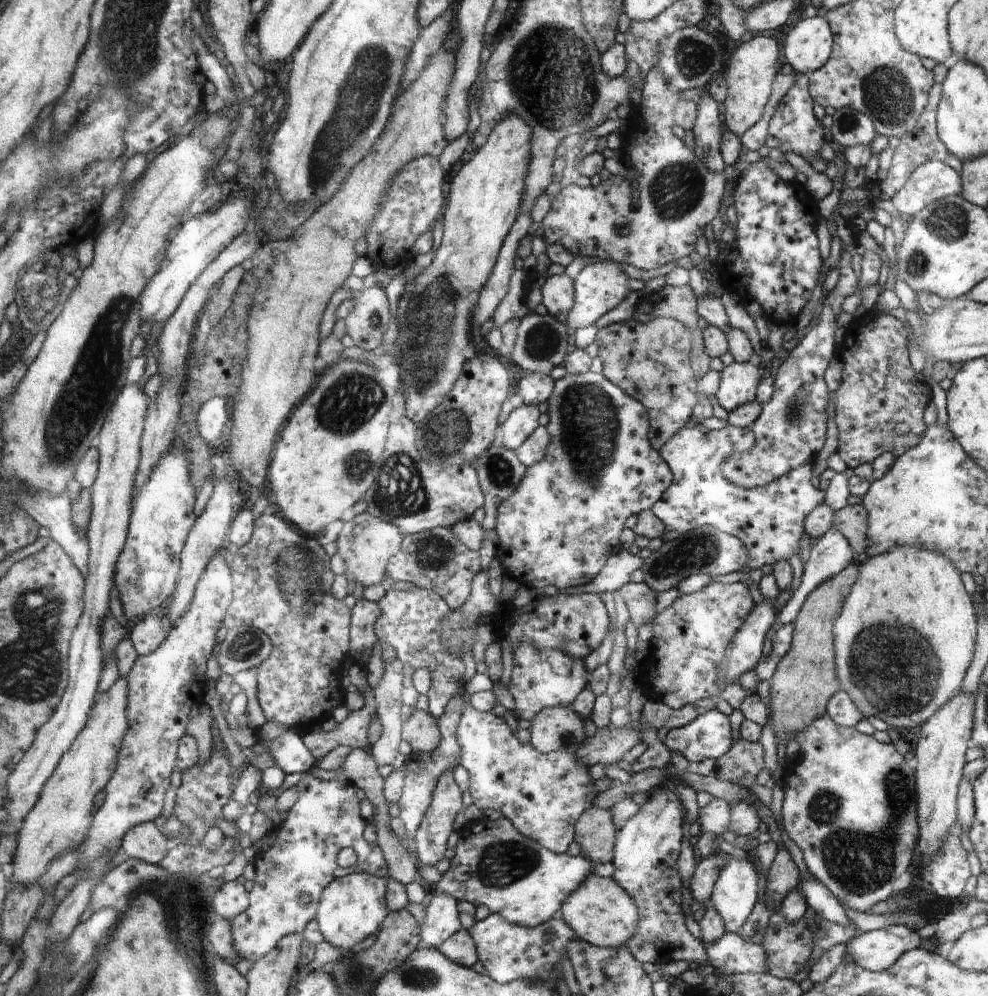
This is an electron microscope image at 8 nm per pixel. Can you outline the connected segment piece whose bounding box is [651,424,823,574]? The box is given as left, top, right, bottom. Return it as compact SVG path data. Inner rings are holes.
M693 424L681 428L665 448L661 448L661 458L669 468L673 468L673 482L669 492L663 492L663 498L653 504L651 512L661 520L665 530L673 530L679 536L695 530L695 528L713 528L721 534L737 536L747 552L747 566L741 570L743 574L751 570L759 570L763 564L775 564L777 560L789 560L789 554L797 550L797 540L805 530L807 516L821 506L823 494L811 488L811 468L809 464L801 464L799 468L779 476L771 484L763 488L739 488L725 480L721 474L721 464L731 454L747 454L755 448L755 436L751 428L735 428L727 424Z

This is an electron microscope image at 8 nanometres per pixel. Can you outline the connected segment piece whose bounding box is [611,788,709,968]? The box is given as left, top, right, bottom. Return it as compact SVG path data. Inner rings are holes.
M659 788L655 794L649 794L649 800L639 808L639 812L627 820L627 824L617 832L617 846L613 856L613 880L635 900L639 910L639 924L635 936L625 944L629 952L645 962L651 962L651 948L663 946L671 960L685 960L687 964L707 966L709 956L705 952L705 944L699 938L693 938L679 912L681 900L681 884L675 872L675 860L681 844L681 824L683 824L683 806L677 804L679 796L669 788ZM667 942L677 942L679 946L669 946Z

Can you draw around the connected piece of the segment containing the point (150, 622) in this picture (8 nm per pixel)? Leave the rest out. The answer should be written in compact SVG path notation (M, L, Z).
M149 616L139 622L129 634L137 656L153 656L153 652L165 644L173 628L175 622L169 616Z

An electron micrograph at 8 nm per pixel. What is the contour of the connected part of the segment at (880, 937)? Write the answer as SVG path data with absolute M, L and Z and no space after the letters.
M885 928L865 934L861 932L847 944L847 956L853 958L853 962L857 962L863 970L885 972L899 960L899 956L921 946L923 938L917 936L917 930Z

